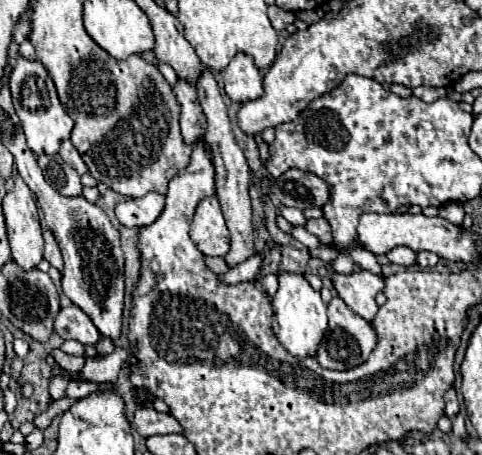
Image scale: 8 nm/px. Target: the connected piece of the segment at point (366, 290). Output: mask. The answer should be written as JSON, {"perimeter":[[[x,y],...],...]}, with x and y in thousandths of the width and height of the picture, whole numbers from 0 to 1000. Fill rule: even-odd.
{"perimeter":[[[674,587],[662,591],[666,609],[683,609],[699,635],[699,648],[741,688],[745,697],[757,697],[757,705],[770,705],[782,692],[782,666],[778,648],[795,640],[795,609],[774,604],[766,596],[745,596],[728,604],[703,604],[695,596],[683,596]]]}

